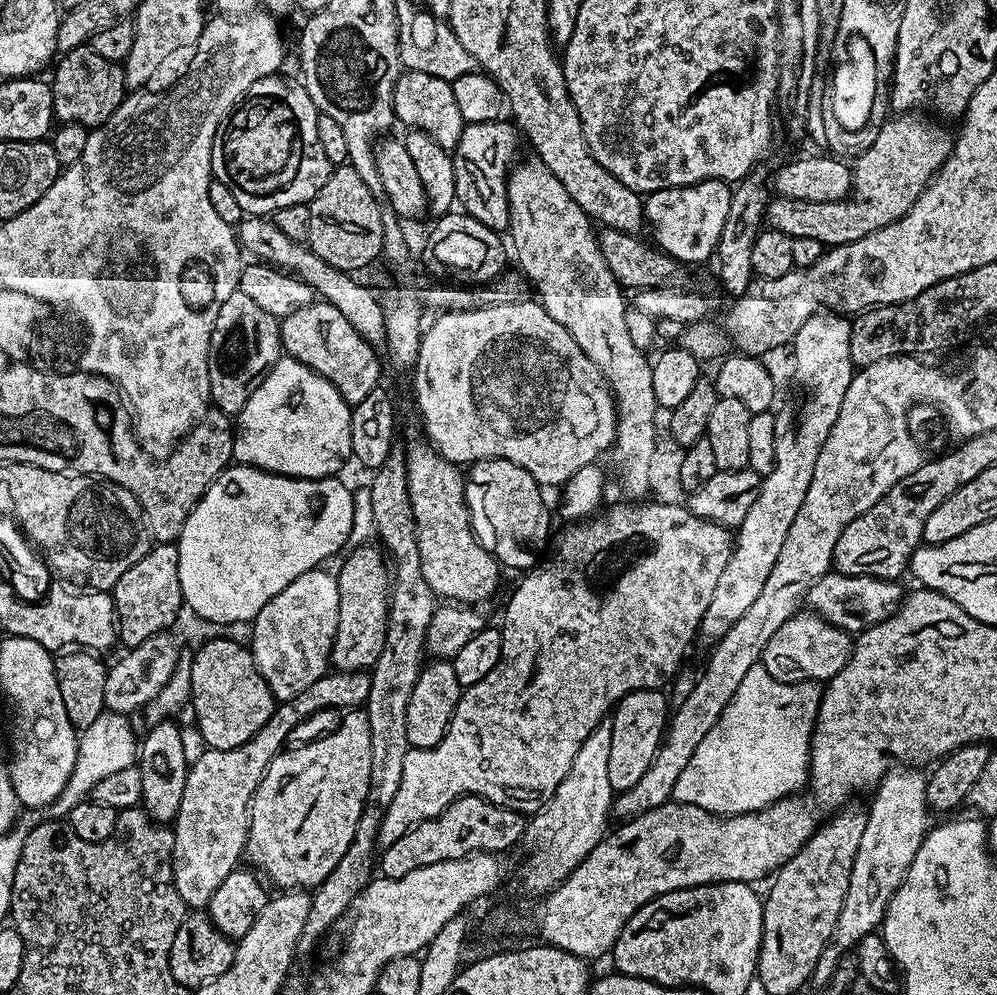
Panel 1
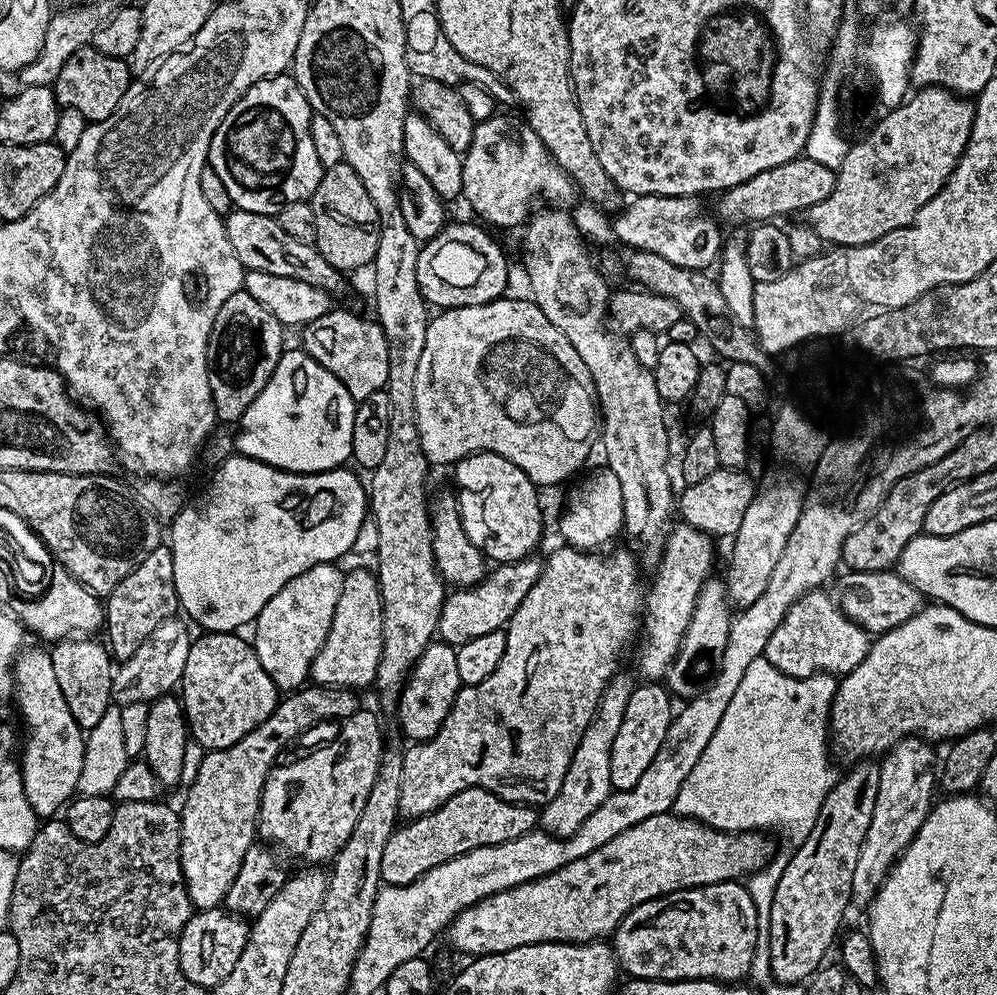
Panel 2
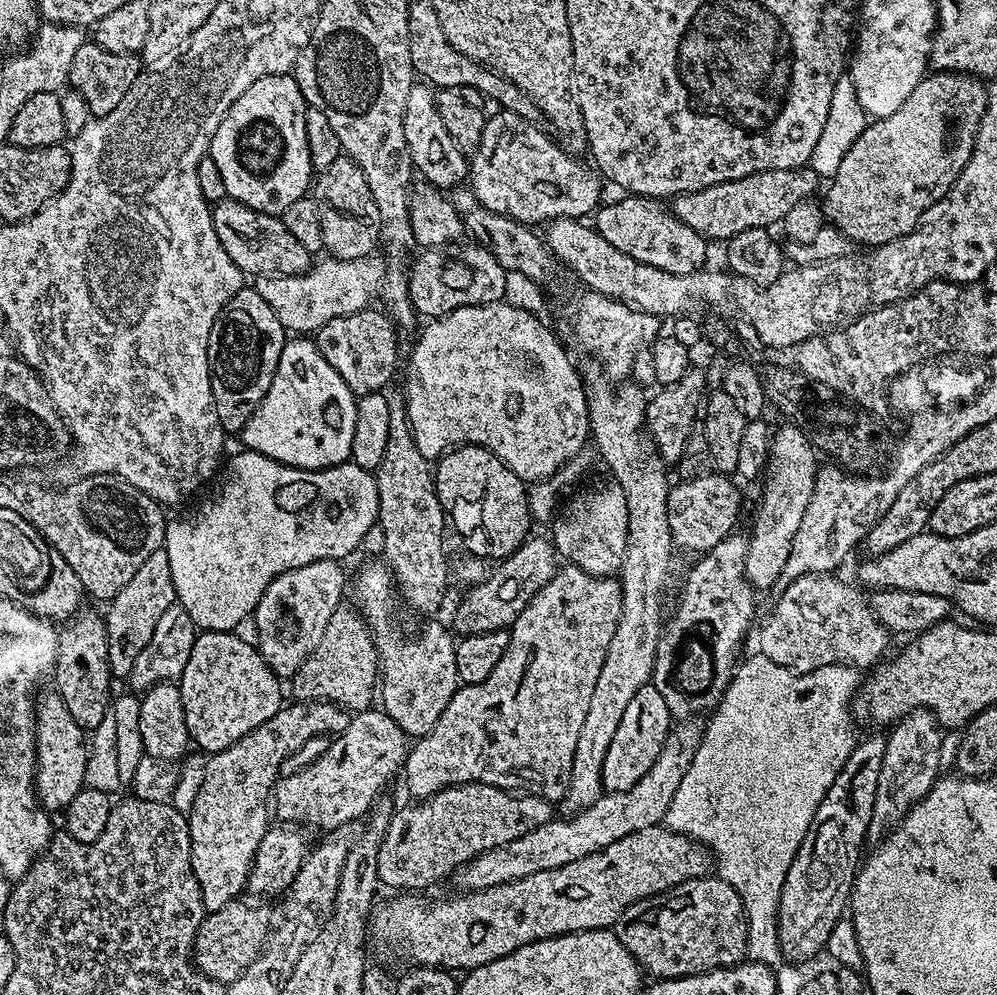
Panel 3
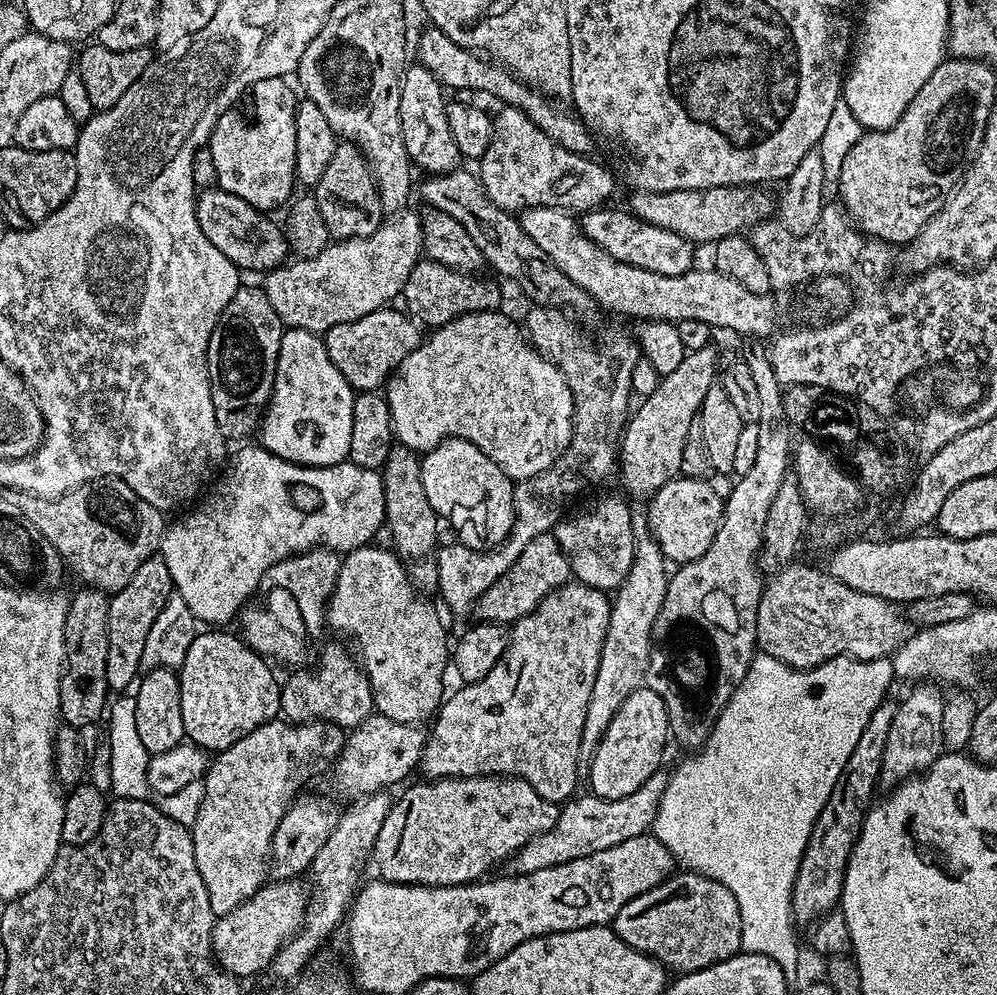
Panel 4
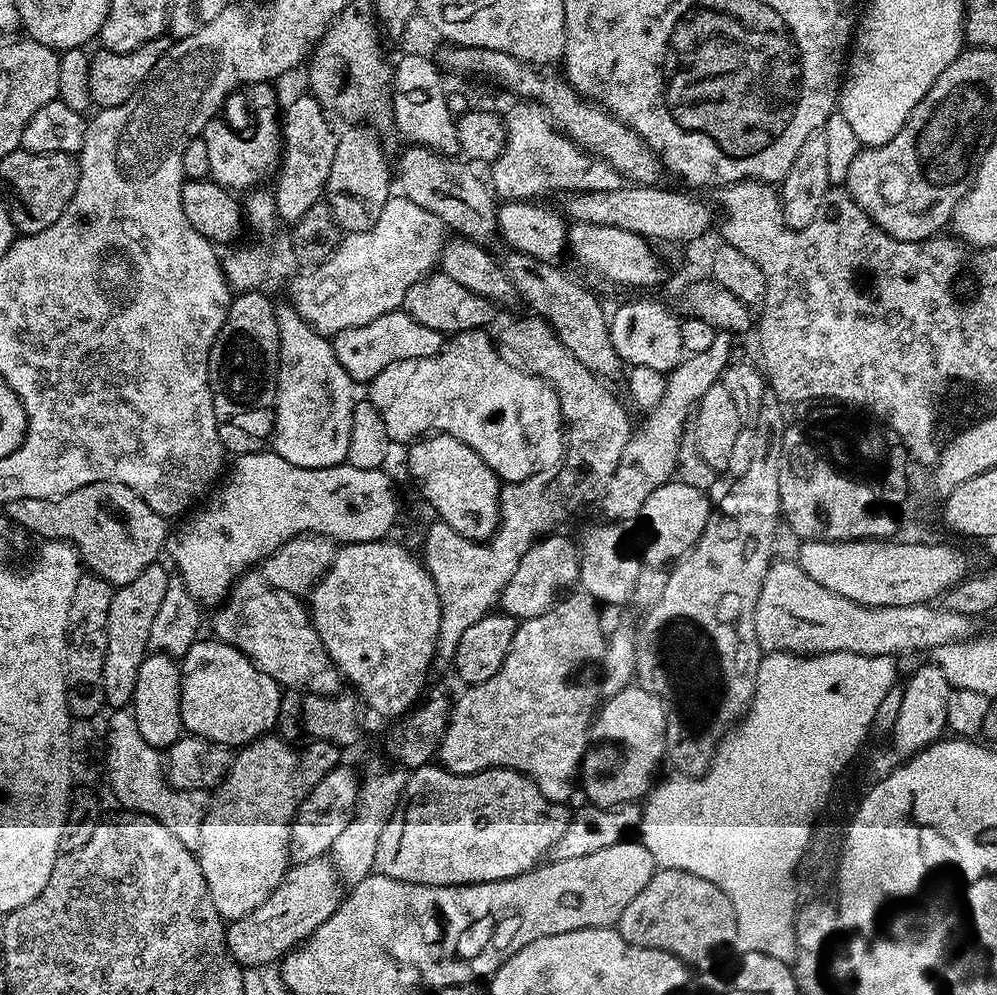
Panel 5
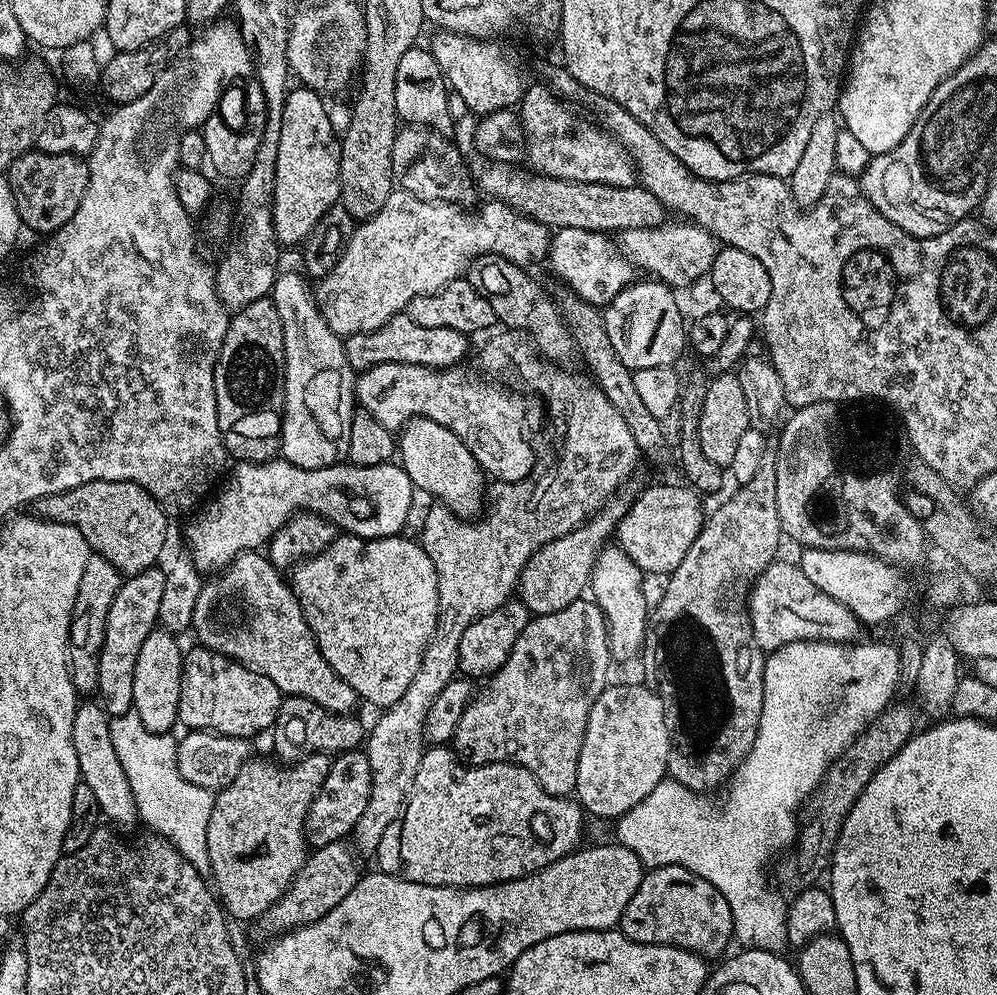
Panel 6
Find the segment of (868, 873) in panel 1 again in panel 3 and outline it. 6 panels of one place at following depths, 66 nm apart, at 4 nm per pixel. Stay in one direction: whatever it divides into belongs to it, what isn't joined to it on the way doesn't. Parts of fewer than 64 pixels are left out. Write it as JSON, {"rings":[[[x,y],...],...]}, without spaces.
{"rings":[[[915,708],[903,716],[887,733],[886,752],[878,776],[872,821],[868,827],[869,837],[879,842],[899,825],[911,808],[924,799],[939,779],[942,762],[942,734],[935,713],[927,708]]]}

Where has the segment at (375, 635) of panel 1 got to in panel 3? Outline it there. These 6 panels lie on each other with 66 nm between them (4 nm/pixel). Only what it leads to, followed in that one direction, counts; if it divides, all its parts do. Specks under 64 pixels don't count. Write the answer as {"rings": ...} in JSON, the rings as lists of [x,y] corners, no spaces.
{"rings":[[[341,606],[330,614],[322,642],[308,655],[306,662],[290,677],[297,701],[329,700],[349,713],[364,712],[373,707],[378,692],[378,653],[372,629],[355,607]]]}

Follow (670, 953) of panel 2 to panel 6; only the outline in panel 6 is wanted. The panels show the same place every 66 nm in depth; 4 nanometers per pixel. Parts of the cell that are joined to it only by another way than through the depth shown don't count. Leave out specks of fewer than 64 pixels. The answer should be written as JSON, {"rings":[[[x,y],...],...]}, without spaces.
{"rings":[[[677,864],[645,871],[634,898],[620,916],[618,928],[639,944],[669,944],[705,958],[723,957],[729,951],[728,943],[734,940],[730,906],[724,895],[706,878],[698,878],[698,874]]]}

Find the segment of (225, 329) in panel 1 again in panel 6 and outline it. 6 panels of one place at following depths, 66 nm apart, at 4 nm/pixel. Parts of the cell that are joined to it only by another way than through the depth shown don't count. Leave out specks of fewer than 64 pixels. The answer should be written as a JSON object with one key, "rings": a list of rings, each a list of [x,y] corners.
{"rings":[[[265,298],[233,311],[228,321],[226,338],[214,366],[214,394],[218,410],[220,436],[229,457],[240,462],[263,464],[277,455],[280,421],[284,414],[284,338],[278,310]]]}

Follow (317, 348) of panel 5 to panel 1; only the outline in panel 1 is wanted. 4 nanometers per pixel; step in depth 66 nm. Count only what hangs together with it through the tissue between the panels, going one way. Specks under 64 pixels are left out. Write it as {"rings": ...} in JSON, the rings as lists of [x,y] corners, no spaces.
{"rings":[[[284,354],[276,361],[276,365],[269,368],[266,375],[261,379],[260,385],[250,394],[246,406],[234,420],[234,435],[232,438],[232,459],[237,464],[247,464],[249,468],[261,468],[264,472],[277,472],[280,476],[297,476],[300,480],[322,480],[332,478],[347,460],[353,459],[352,443],[350,442],[350,426],[352,425],[352,408],[347,404],[340,392],[325,376],[319,376],[314,370],[307,368],[302,362],[298,362],[293,356]]]}

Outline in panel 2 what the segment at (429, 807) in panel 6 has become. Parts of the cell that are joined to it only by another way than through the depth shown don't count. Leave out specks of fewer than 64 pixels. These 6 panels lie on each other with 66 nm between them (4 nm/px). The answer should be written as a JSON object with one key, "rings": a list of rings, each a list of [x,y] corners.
{"rings":[[[467,788],[438,806],[438,810],[409,819],[397,827],[390,842],[386,842],[386,850],[382,850],[381,881],[385,885],[409,884],[426,874],[426,870],[442,866],[442,862],[450,862],[470,850],[478,850],[478,846],[510,842],[510,838],[533,831],[537,824],[535,807],[512,804],[485,788]]]}

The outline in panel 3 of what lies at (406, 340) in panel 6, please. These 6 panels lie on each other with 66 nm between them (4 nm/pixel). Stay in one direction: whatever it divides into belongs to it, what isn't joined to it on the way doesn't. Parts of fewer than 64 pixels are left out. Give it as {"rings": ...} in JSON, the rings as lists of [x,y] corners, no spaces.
{"rings":[[[365,310],[326,322],[314,334],[322,358],[338,370],[353,396],[359,398],[387,389],[396,372],[396,336],[398,329],[383,310]]]}

